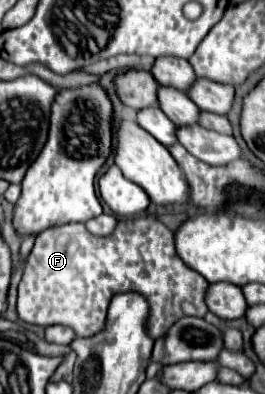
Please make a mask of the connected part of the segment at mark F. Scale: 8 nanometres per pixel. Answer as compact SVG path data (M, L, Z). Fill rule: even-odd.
M152 215L136 217L136 219L120 219L118 229L110 237L94 237L92 233L88 233L84 223L66 223L66 225L50 227L36 237L34 249L26 261L24 275L18 285L18 315L24 323L34 323L42 327L60 323L72 327L78 337L92 337L104 325L112 295L124 291L138 291L146 295L150 303L148 335L158 339L180 317L186 315L204 317L208 313L204 301L208 285L210 283L200 273L196 273L186 263L182 263L182 259L176 253L174 233Z

